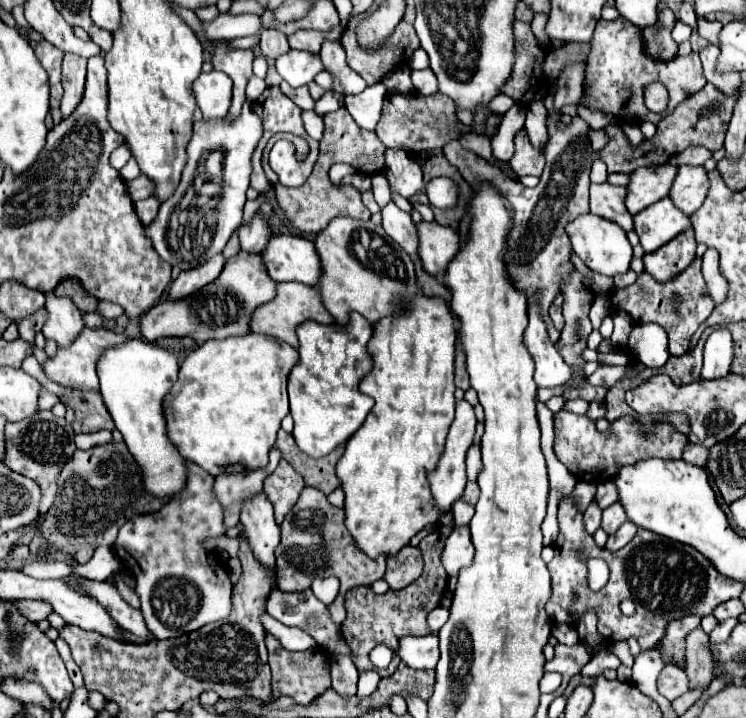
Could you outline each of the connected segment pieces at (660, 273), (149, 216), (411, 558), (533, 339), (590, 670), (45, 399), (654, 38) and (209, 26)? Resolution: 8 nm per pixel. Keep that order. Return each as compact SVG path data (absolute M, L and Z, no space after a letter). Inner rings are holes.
M688 228L656 252L644 254L644 270L652 274L658 282L666 282L680 274L696 256L694 230Z
M152 196L146 198L146 200L134 202L134 210L136 210L136 214L138 214L138 218L140 218L140 222L144 226L154 220L154 216L158 214L158 208L160 208L160 202L156 198L152 198Z
M404 546L398 554L388 558L384 580L392 590L402 590L422 574L422 554L418 548Z
M536 292L528 300L530 324L524 332L524 340L526 340L528 352L532 354L534 364L536 364L536 372L534 372L536 384L544 386L544 388L554 388L554 386L562 386L570 378L570 366L564 364L562 356L558 354L558 350L554 348L554 344L548 338L546 322L540 316L538 298L540 298L540 294Z
M602 650L598 652L584 668L582 668L582 676L592 676L592 674L602 674L606 669L617 669L622 662L610 652L610 650Z
M42 386L40 398L38 398L38 408L40 408L40 410L50 410L54 404L56 404L56 396Z
M664 8L658 12L658 22L652 26L642 28L642 36L644 36L644 52L654 58L654 60L662 60L668 62L676 56L678 52L678 44L674 42L674 38L670 36L672 28L676 24L674 12L670 8Z
M220 14L212 22L202 22L202 32L208 40L232 40L240 36L252 36L258 34L262 28L260 16L256 14Z

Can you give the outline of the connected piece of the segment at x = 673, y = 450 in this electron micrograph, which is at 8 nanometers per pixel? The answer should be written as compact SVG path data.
M560 410L554 416L554 428L558 432L554 452L558 460L582 482L606 482L612 480L620 466L624 464L636 464L646 458L680 458L682 448L688 444L688 438L676 430L672 430L668 424L662 424L662 434L654 436L642 436L640 438L640 424L632 416L620 416L610 424L606 432L598 432L596 424L588 416L570 414L566 410Z

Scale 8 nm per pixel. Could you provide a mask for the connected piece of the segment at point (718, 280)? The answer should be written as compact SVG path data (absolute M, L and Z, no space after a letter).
M708 248L702 258L702 274L706 280L708 294L714 300L714 304L718 306L726 298L728 282L726 282L726 278L722 278L722 272L718 266L718 252L714 248Z

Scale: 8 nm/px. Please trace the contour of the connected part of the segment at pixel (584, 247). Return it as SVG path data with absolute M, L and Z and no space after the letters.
M586 212L586 214L580 214L578 218L574 218L568 226L566 226L566 234L572 242L572 248L574 252L582 258L582 262L594 270L594 272L600 272L604 276L616 276L616 274L624 274L628 268L630 268L630 260L632 260L632 246L626 238L626 232L602 218L602 216L596 216L592 212Z

